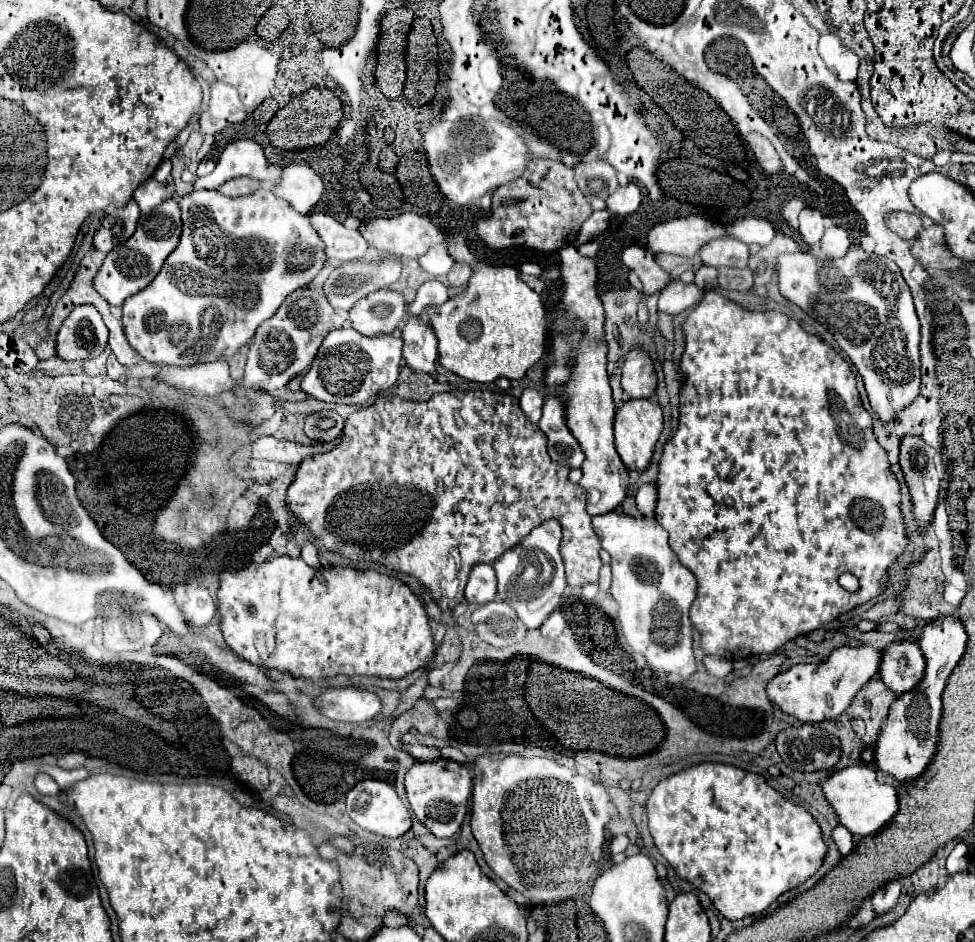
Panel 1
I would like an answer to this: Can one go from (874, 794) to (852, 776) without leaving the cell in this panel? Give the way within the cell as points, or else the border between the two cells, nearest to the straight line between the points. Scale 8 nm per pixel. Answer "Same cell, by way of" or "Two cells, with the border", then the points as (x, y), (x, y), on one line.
Same cell, by way of (860, 791)

